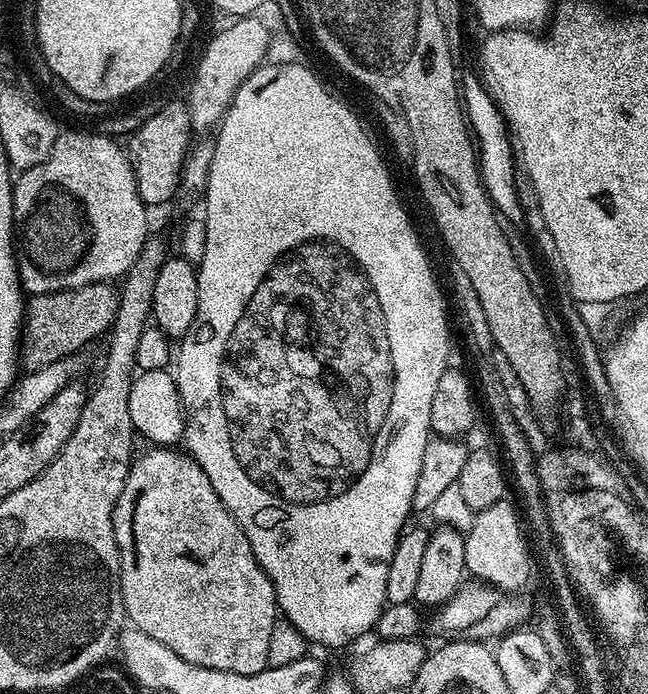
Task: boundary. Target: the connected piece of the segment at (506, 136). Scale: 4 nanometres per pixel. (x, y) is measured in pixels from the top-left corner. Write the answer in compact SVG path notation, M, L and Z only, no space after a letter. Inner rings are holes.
M471 70L465 71L461 84L464 90L464 104L467 106L468 117L472 126L471 131L479 146L480 176L483 179L484 188L488 194L492 195L493 204L498 207L499 212L512 225L518 226L521 225L524 212L520 206L516 190L516 176L514 174L516 154L511 133L500 108L497 107L496 101L491 96L491 91L485 86L481 77L478 74L477 76Z

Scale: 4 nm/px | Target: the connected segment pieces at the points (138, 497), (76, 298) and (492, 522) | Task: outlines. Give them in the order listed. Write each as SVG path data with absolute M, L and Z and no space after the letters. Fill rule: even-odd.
M152 446L148 449L149 452L144 452L141 456L139 453L133 459L126 482L122 486L122 494L112 511L114 538L120 551L120 589L125 617L130 621L131 627L150 634L150 638L158 638L162 646L170 646L170 650L174 650L178 658L186 658L186 662L194 662L194 666L210 666L214 670L230 670L234 674L258 674L268 667L270 634L273 633L274 624L278 619L274 586L262 566L258 566L254 550L250 550L250 538L246 538L242 526L232 517L222 498L218 498L202 466L198 466L198 462L193 460L187 451L175 452L178 450L172 446Z
M94 282L65 292L28 296L22 317L23 371L42 370L42 366L50 366L50 362L83 353L91 340L111 329L119 305L120 293L112 282Z
M507 499L494 502L494 506L486 506L486 510L475 513L472 525L464 536L467 575L493 588L509 594L519 593L519 588L528 580L528 575L534 570L534 560L528 557L529 541L525 537L521 517L515 504L508 504Z

